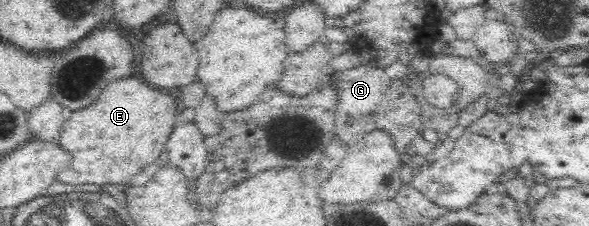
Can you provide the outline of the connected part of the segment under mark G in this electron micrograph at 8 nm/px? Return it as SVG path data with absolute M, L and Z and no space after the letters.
M355 67L346 71L335 71L335 78L331 79L338 86L339 104L336 113L336 136L350 146L361 137L375 129L381 129L391 135L399 155L406 161L404 153L417 137L421 129L421 107L411 93L410 83L406 80L391 80L384 71L371 67Z

